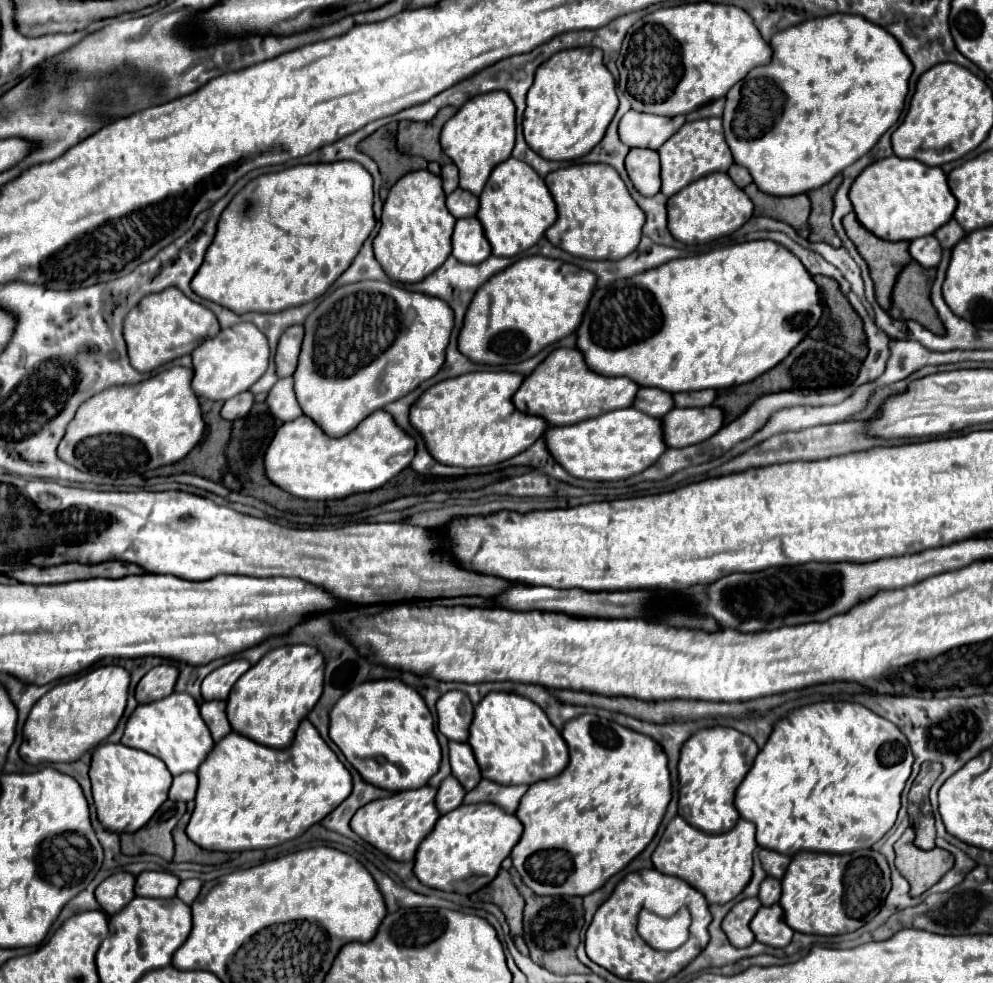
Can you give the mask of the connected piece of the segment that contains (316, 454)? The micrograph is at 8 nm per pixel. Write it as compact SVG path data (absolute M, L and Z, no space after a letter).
M384 410L364 418L364 422L340 438L326 436L308 416L300 416L276 430L264 454L264 468L272 484L296 498L338 500L380 488L412 462L414 452L414 438L402 432Z

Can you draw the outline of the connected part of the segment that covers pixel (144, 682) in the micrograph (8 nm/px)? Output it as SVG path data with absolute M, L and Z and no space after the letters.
M162 664L152 668L144 674L144 678L136 686L136 700L138 704L144 702L156 702L160 698L166 698L174 692L174 684L178 678L178 668L172 664Z

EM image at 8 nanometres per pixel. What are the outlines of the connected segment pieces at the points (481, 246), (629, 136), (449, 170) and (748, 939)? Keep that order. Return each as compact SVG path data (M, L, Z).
M474 216L456 220L452 234L452 256L456 256L456 260L464 264L478 264L492 254L490 250L492 248L484 236L482 224Z
M628 110L618 124L618 134L620 140L630 148L640 146L640 148L658 150L672 134L680 130L684 122L686 122L684 116L664 118L664 116Z
M454 164L442 166L440 176L442 176L442 182L444 182L444 192L446 194L450 194L450 192L454 192L458 188L458 168Z
M744 898L728 912L728 916L722 922L722 930L726 932L732 946L744 948L754 942L754 934L750 930L750 920L754 918L754 914L758 912L760 906L762 904L758 898Z

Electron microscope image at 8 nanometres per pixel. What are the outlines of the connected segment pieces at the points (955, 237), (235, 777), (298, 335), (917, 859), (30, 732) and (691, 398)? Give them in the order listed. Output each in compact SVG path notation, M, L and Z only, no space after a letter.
M950 220L948 224L940 226L940 228L934 232L934 236L940 240L942 248L952 248L954 244L958 244L958 242L964 238L964 234L966 234L966 232L960 228L960 224L956 224L956 220Z
M308 720L300 722L294 744L282 750L256 744L246 736L230 732L228 736L224 736L224 740L214 744L212 752L198 768L196 806L186 826L186 834L194 844L206 850L242 852L272 848L302 836L312 824L328 816L328 812L332 812L332 808L336 808L336 804L340 804L340 800L344 800L348 792L352 792L350 772L320 738L316 728L308 724Z
M290 326L284 330L282 338L278 340L278 348L274 356L278 378L292 376L292 372L296 370L296 360L300 354L300 340L304 338L302 332L304 332L302 326Z
M910 828L894 844L894 850L896 850L896 868L908 880L914 898L924 894L954 866L954 856L948 850L916 848L914 842L910 840Z
M100 666L90 672L86 672L80 678L62 682L54 686L50 692L46 692L30 710L26 724L22 728L22 746L20 746L20 758L28 764L40 764L40 762L76 762L84 752L96 748L104 738L108 738L118 720L122 718L122 712L126 708L126 696L128 696L128 684L130 674L120 666Z
M700 390L700 392L680 392L674 398L674 408L702 408L702 406L710 406L714 402L716 392L714 390Z

